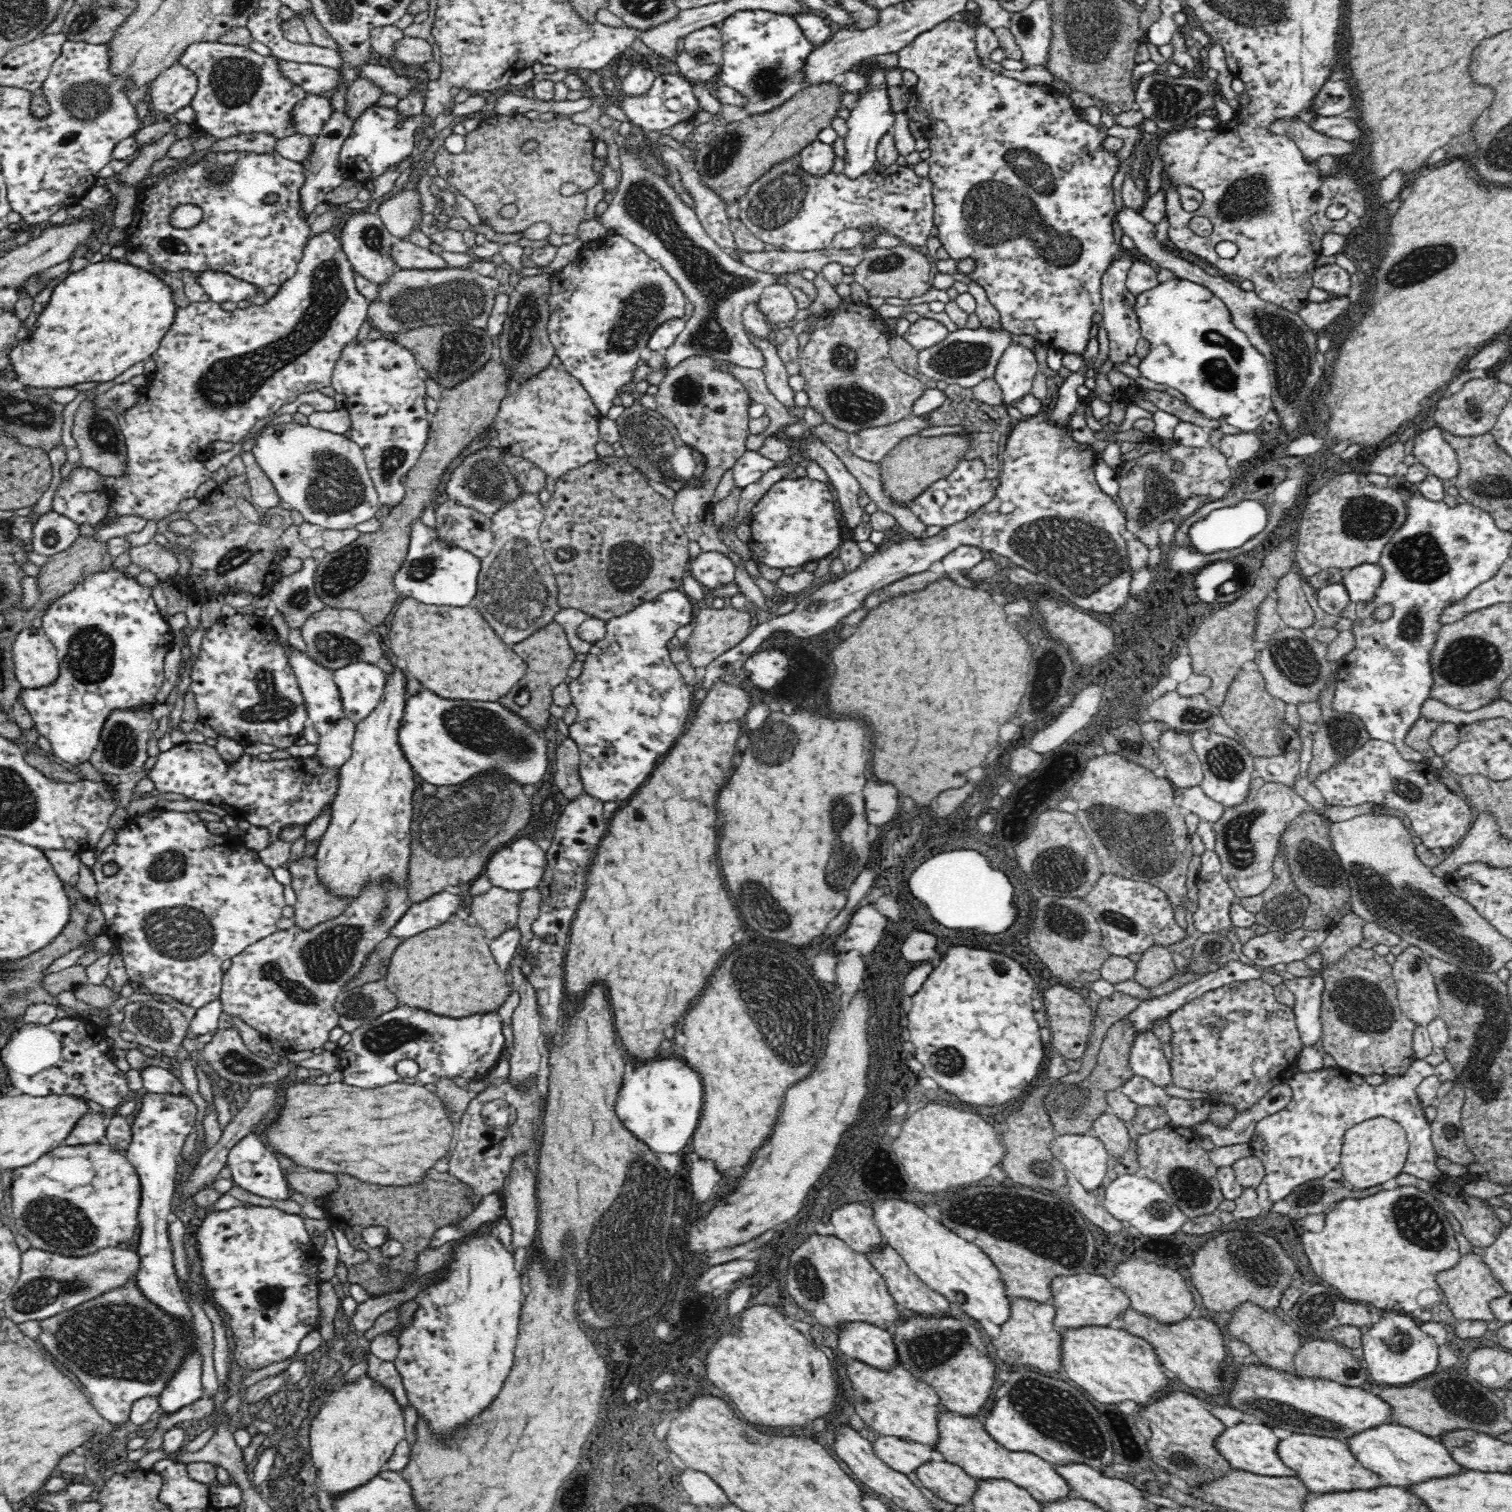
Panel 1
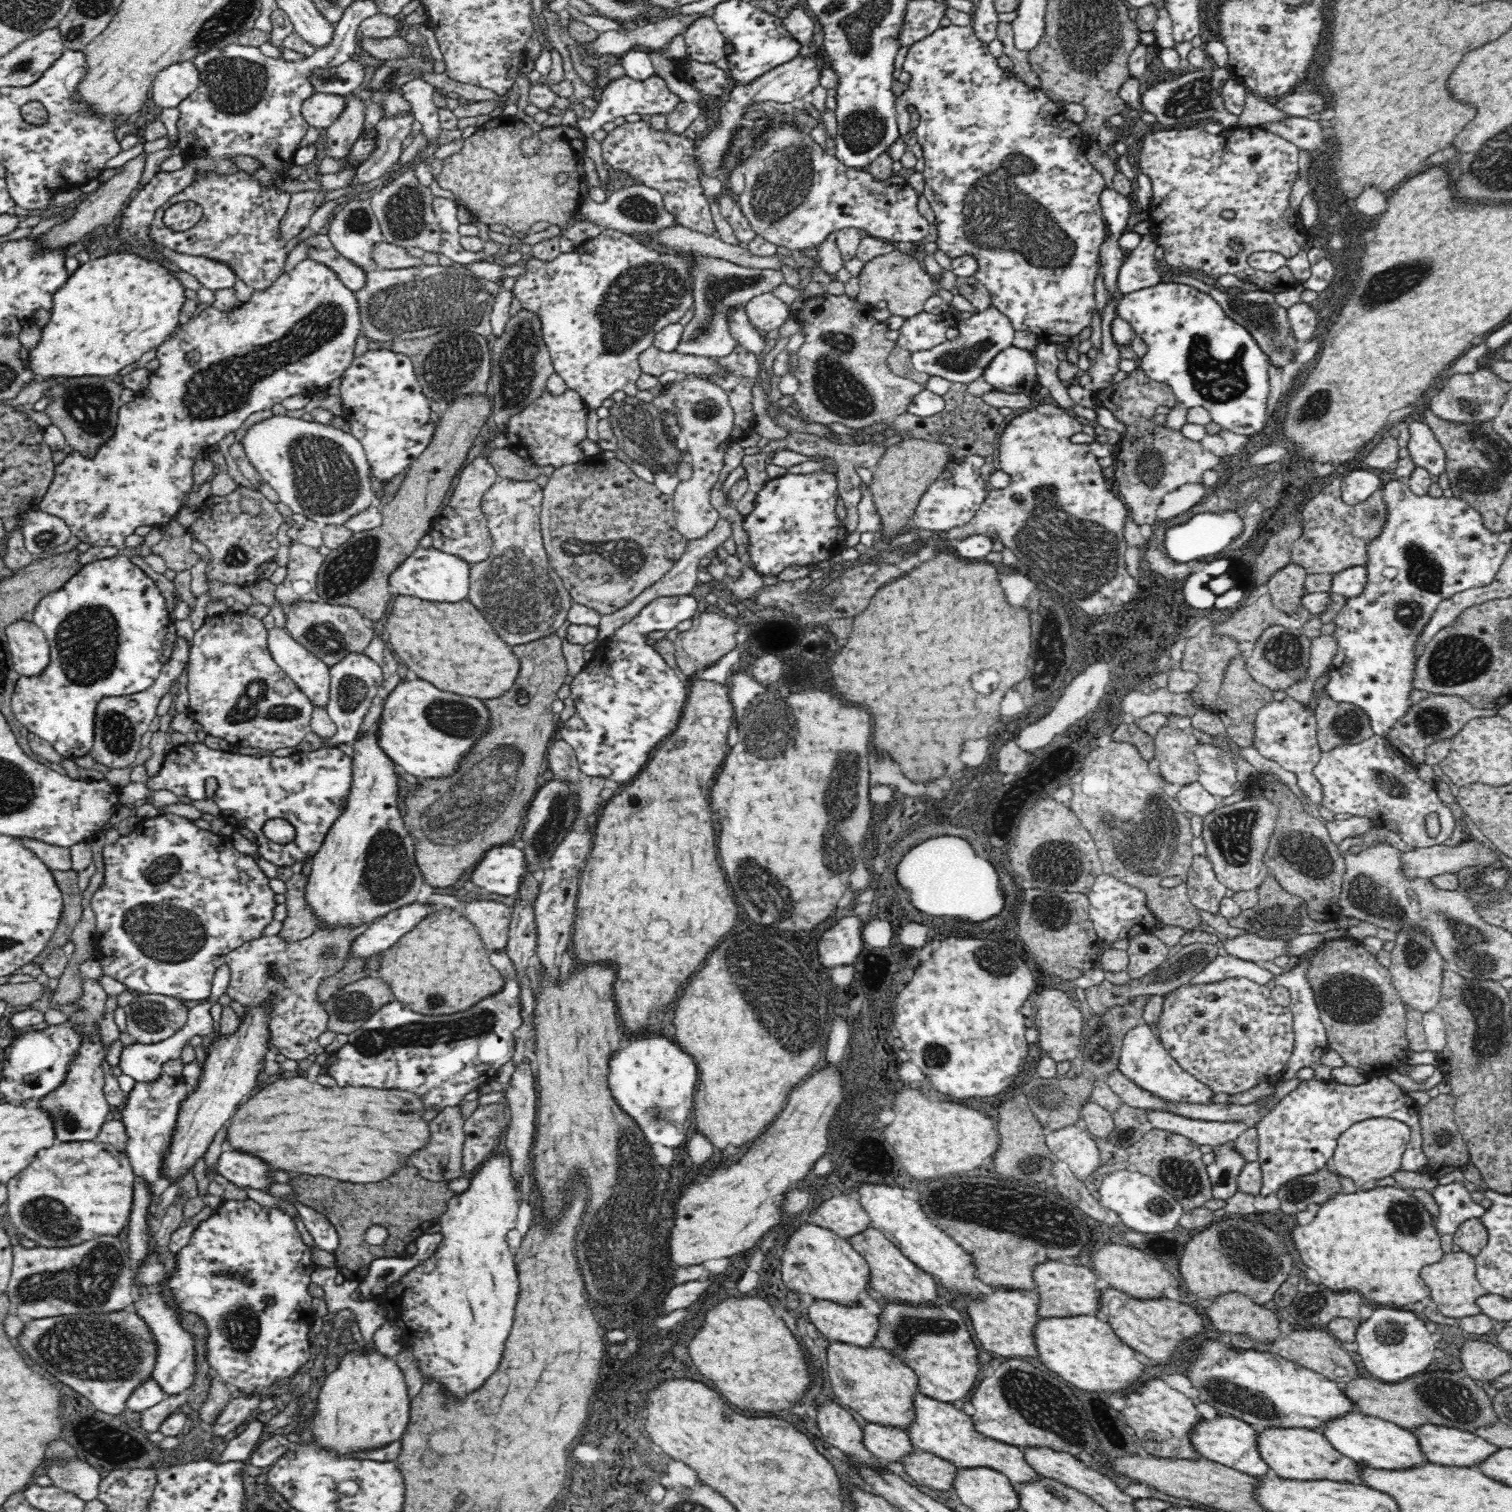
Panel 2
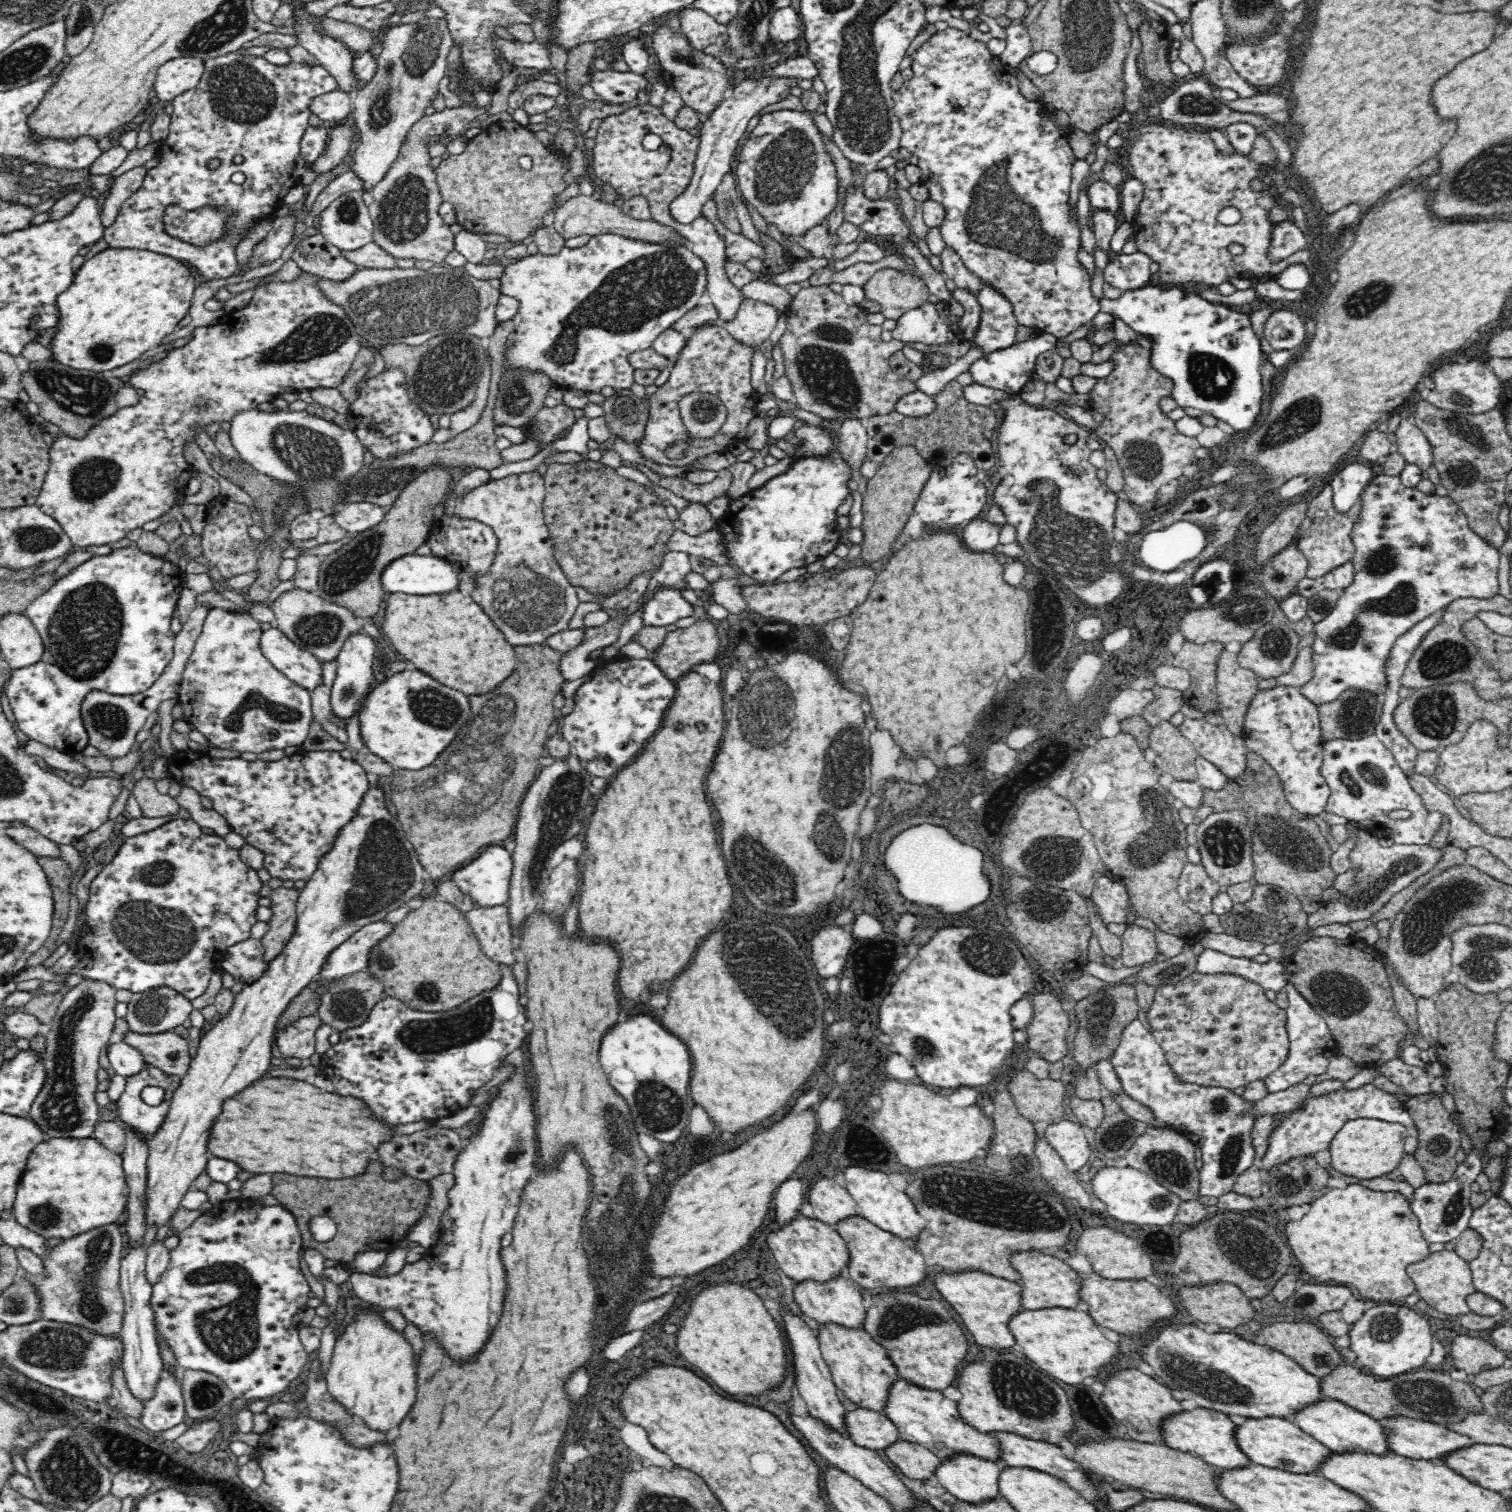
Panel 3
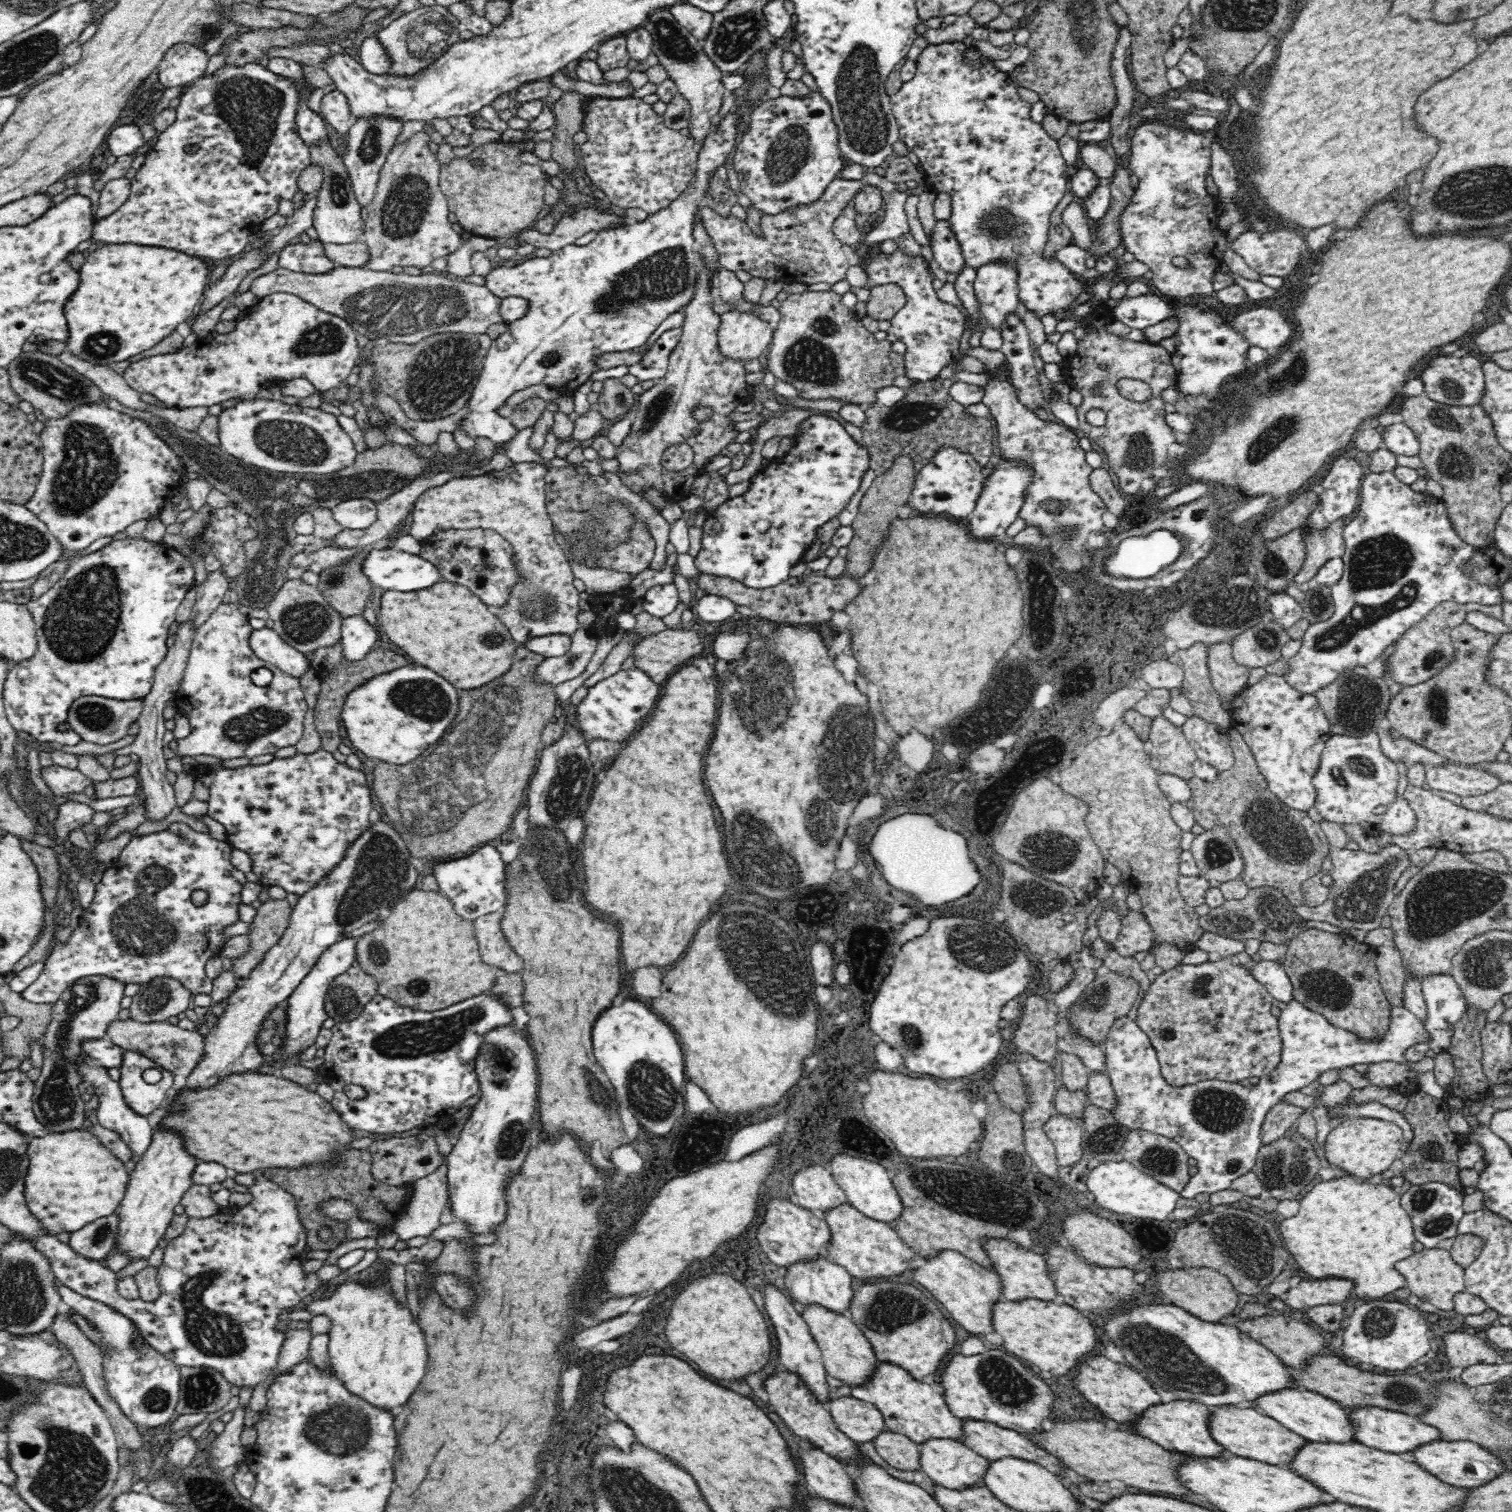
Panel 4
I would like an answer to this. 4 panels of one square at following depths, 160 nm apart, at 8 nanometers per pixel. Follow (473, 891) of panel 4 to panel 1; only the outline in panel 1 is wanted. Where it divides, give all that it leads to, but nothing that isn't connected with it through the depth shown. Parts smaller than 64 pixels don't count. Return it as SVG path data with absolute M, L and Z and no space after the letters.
M522 837L492 855L485 874L494 886L524 891L538 887L546 866L548 857L544 848L540 848L536 840Z

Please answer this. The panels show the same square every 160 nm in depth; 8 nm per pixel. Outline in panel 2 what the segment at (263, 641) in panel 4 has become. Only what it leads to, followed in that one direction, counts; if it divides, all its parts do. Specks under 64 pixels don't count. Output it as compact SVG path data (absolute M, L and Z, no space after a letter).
M286 628L270 630L268 648L276 663L292 677L313 708L327 710L331 688L329 666L296 642Z

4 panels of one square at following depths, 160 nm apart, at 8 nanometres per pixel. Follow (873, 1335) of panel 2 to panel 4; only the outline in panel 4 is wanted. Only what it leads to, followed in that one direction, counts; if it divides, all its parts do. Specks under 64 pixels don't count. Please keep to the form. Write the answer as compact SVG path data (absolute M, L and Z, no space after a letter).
M822 1256L820 1261L790 1266L787 1269L784 1285L790 1296L802 1306L820 1306L828 1312L849 1315L854 1298L852 1275L843 1266L830 1262L828 1256Z

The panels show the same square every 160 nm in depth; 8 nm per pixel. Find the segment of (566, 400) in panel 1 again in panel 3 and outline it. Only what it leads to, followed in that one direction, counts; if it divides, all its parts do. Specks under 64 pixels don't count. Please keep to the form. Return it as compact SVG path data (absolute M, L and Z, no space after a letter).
M560 403L552 408L542 405L529 420L530 428L526 428L524 425L522 431L525 440L533 439L537 452L542 452L548 446L552 446L554 442L563 439L576 424L576 420L574 408L570 408L566 404Z

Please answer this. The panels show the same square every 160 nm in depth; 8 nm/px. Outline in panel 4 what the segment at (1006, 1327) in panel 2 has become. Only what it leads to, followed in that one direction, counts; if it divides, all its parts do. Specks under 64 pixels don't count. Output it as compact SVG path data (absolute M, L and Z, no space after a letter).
M954 1250L943 1251L936 1258L923 1258L925 1264L912 1272L912 1278L924 1286L932 1295L952 1312L952 1318L960 1322L970 1334L992 1334L994 1332L994 1308L1005 1300L1002 1276L990 1271Z

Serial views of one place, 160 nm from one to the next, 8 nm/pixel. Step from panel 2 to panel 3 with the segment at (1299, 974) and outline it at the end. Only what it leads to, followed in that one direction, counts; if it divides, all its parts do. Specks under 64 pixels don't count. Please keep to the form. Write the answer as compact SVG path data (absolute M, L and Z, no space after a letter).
M1290 981L1286 982L1284 991L1288 994L1288 1001L1290 1002L1288 1008L1286 1008L1288 1017L1286 1030L1288 1031L1290 1050L1286 1062L1264 1079L1264 1084L1270 1093L1304 1081L1311 1074L1324 1073L1329 1065L1329 1058L1338 1054L1336 1042L1333 1040L1333 1036L1329 1034L1325 1020L1314 1011L1310 1002Z

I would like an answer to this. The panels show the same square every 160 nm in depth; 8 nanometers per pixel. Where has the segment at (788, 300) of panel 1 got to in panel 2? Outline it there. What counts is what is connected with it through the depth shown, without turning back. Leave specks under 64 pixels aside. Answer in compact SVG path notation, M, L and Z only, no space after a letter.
M773 292L752 298L752 301L746 304L745 310L747 316L750 317L750 321L754 323L754 327L764 334L774 330L775 328L780 328L780 326L790 318L791 313L789 304L784 302L782 299L777 298Z

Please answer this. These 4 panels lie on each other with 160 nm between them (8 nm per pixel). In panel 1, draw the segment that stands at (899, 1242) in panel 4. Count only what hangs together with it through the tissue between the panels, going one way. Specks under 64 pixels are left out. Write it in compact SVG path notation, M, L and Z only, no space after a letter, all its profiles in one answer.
M887 1243L876 1246L866 1256L868 1261L873 1264L873 1267L884 1277L890 1295L900 1306L904 1306L904 1308L908 1308L908 1310L912 1310L916 1314L926 1314L926 1316L946 1317L946 1312L950 1312L950 1301L944 1299L944 1296L933 1292L927 1284L921 1282L910 1270L910 1267L905 1263L900 1253L896 1252Z

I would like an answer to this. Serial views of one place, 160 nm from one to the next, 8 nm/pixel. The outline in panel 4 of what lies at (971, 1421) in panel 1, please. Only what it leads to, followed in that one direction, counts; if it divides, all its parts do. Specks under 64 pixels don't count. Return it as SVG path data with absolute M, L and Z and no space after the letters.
M887 1362L878 1364L878 1372L866 1386L851 1389L851 1396L876 1405L884 1417L888 1431L907 1436L919 1445L928 1440L964 1440L964 1420L954 1416L944 1394L939 1394L930 1382L918 1381L909 1372Z

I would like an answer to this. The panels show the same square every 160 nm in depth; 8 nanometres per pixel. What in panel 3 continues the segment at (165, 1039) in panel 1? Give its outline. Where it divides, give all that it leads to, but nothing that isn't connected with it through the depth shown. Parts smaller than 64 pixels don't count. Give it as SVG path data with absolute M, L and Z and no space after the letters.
M170 988L134 993L125 1016L129 1031L158 1035L182 1026L192 1012L192 1002Z

